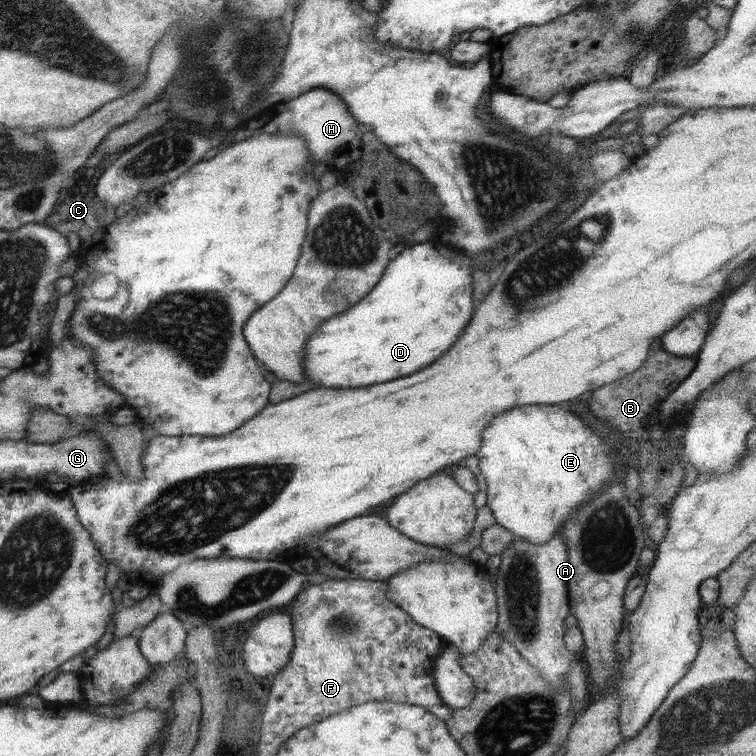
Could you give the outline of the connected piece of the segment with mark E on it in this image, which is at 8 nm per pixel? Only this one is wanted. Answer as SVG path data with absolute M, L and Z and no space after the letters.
M523 406L523 408L513 408L501 416L497 416L485 430L483 430L483 444L481 444L479 452L475 454L478 460L478 468L482 478L485 479L486 505L491 510L496 524L503 526L507 531L511 532L516 538L526 540L531 544L545 544L556 532L562 530L563 522L567 516L573 514L579 506L583 506L592 498L595 498L606 486L612 484L612 480L618 474L618 468L612 463L612 455L607 452L607 445L603 440L587 427L583 422L571 412L561 410L559 406Z

